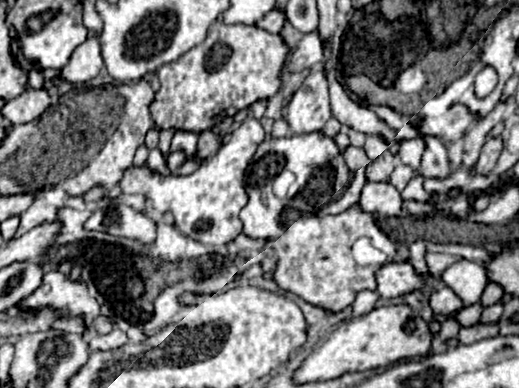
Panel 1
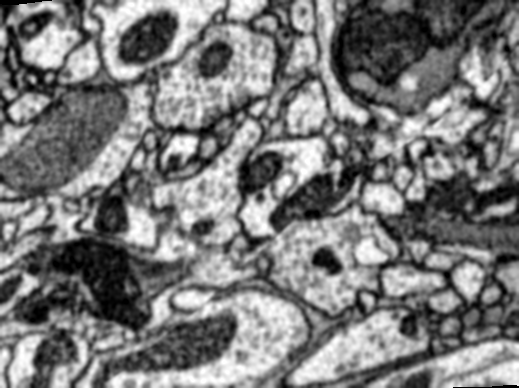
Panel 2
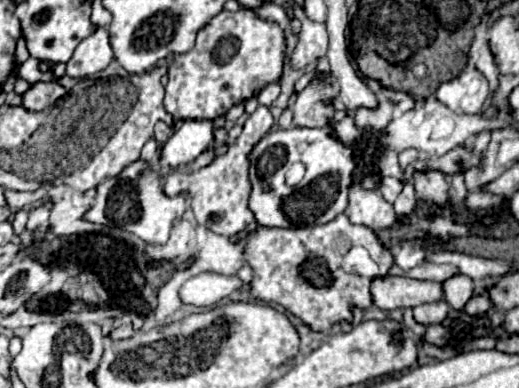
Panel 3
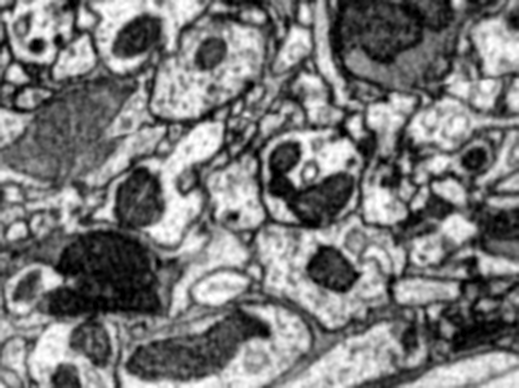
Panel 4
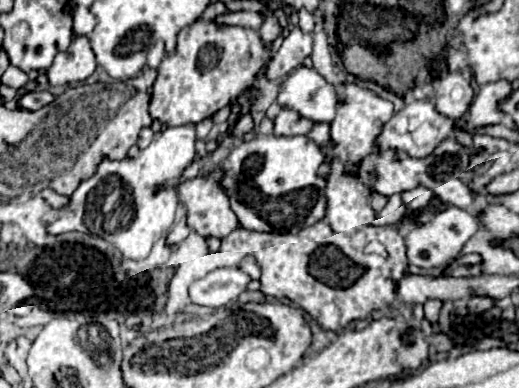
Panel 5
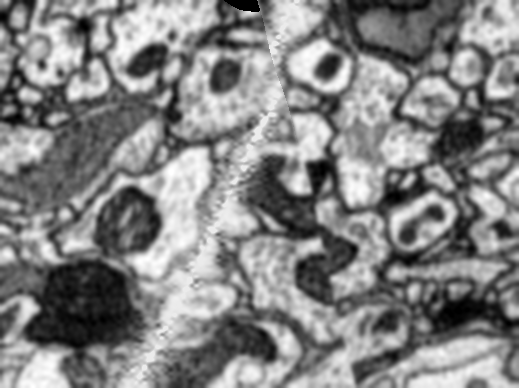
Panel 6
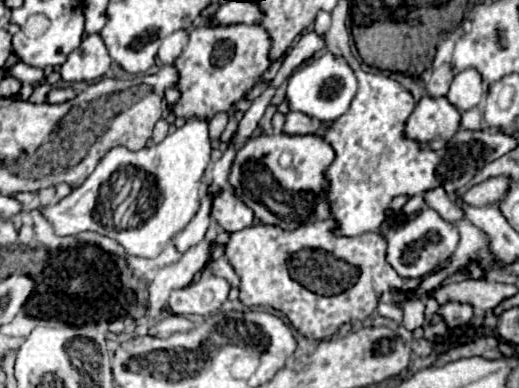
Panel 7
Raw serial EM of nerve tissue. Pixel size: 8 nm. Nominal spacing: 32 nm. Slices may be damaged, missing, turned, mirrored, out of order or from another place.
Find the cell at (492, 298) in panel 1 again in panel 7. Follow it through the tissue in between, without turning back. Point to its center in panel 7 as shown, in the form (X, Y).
(457, 315)

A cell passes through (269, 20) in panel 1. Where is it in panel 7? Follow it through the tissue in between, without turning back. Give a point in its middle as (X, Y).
(233, 12)

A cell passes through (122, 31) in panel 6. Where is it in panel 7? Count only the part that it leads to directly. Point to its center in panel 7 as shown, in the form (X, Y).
(138, 20)

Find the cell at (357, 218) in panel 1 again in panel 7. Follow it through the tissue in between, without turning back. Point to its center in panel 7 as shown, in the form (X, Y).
(259, 254)

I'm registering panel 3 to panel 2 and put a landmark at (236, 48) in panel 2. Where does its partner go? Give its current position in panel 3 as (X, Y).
(247, 37)

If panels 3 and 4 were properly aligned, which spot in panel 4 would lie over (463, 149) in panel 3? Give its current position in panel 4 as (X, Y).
(478, 147)

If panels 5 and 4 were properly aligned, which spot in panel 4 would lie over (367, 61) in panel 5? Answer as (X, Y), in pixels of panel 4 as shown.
(367, 58)

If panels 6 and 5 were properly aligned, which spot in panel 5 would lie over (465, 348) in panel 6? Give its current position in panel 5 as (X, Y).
(481, 366)

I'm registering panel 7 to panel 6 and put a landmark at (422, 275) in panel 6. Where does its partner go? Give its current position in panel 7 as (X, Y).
(423, 298)

